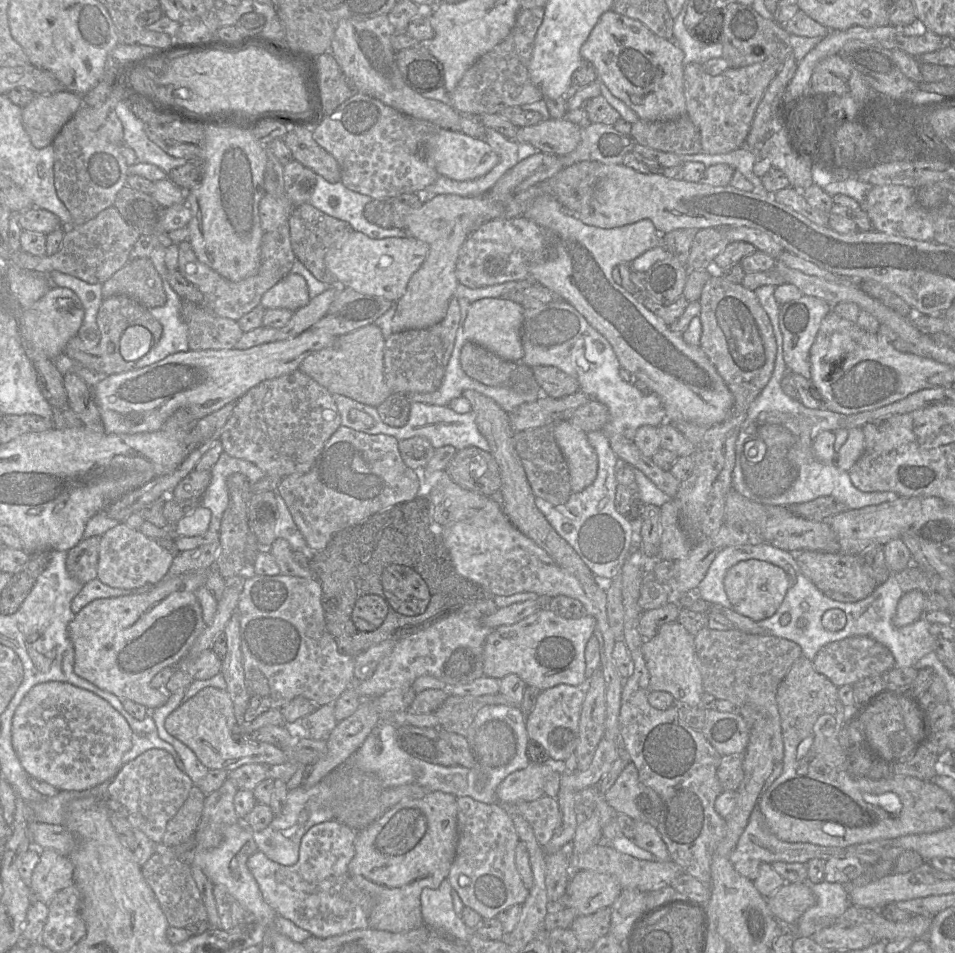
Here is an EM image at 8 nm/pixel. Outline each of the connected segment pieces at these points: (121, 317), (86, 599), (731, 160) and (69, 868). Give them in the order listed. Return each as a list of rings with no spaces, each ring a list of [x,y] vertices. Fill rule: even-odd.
[[[114,295],[103,299],[97,312],[96,322],[100,333],[97,346],[87,349],[83,341],[75,336],[68,341],[63,353],[74,363],[107,376],[134,370],[135,363],[124,360],[119,353],[120,338],[126,328],[136,325],[146,328],[152,334],[152,345],[160,340],[163,332],[162,325],[151,315],[148,308],[125,295]]]
[[[94,579],[84,584],[81,591],[74,597],[71,602],[71,610],[77,614],[90,602],[101,598],[116,598],[128,595],[139,595],[146,593],[155,585],[147,584],[135,589],[112,588],[103,584],[99,579]]]
[[[745,145],[723,154],[707,154],[704,152],[694,155],[681,155],[681,161],[685,162],[702,162],[706,168],[714,164],[728,164],[736,170],[739,170],[743,176],[749,180],[755,193],[767,193],[764,189],[761,178],[753,172],[753,166],[757,161],[758,154],[756,150],[750,149]]]
[[[51,849],[39,850],[40,860],[33,871],[30,890],[33,900],[48,905],[60,890],[74,884],[74,865],[68,856]]]

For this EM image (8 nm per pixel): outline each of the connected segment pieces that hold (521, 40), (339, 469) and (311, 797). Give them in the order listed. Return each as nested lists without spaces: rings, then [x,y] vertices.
[[[542,7],[520,10],[510,34],[491,51],[481,56],[465,72],[457,87],[449,93],[454,109],[471,116],[496,114],[506,107],[531,104],[544,98],[529,76],[534,41],[544,13]]]
[[[341,425],[309,472],[282,478],[276,492],[285,501],[308,547],[323,550],[342,529],[421,494],[420,472],[404,464],[398,442],[386,434],[370,435]]]
[[[323,779],[311,788],[298,787],[288,792],[282,812],[275,815],[263,830],[253,832],[258,851],[282,866],[293,866],[299,859],[300,843],[307,831],[318,824],[334,820],[331,810],[331,790]]]

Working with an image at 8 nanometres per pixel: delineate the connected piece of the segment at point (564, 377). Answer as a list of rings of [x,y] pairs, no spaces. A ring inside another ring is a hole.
[[[536,366],[533,368],[534,377],[541,392],[551,398],[563,398],[580,390],[578,381],[553,366]]]

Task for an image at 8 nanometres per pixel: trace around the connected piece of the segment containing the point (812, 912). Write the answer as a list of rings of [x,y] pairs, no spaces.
[[[840,883],[810,884],[816,903],[797,920],[797,936],[811,937],[829,927],[851,905],[847,889]]]

